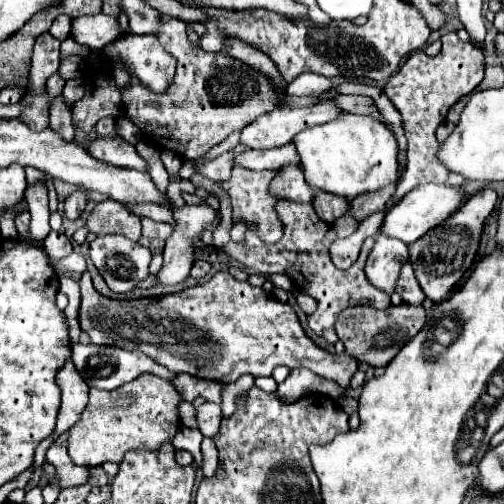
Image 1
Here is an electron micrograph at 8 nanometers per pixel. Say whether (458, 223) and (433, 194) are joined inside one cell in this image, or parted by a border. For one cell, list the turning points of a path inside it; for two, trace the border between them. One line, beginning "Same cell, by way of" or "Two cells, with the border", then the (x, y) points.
Two cells, with the border (408, 245), (421, 239), (421, 236), (424, 236), (428, 231), (432, 231), (433, 228), (446, 223), (449, 216), (457, 212), (470, 197)

